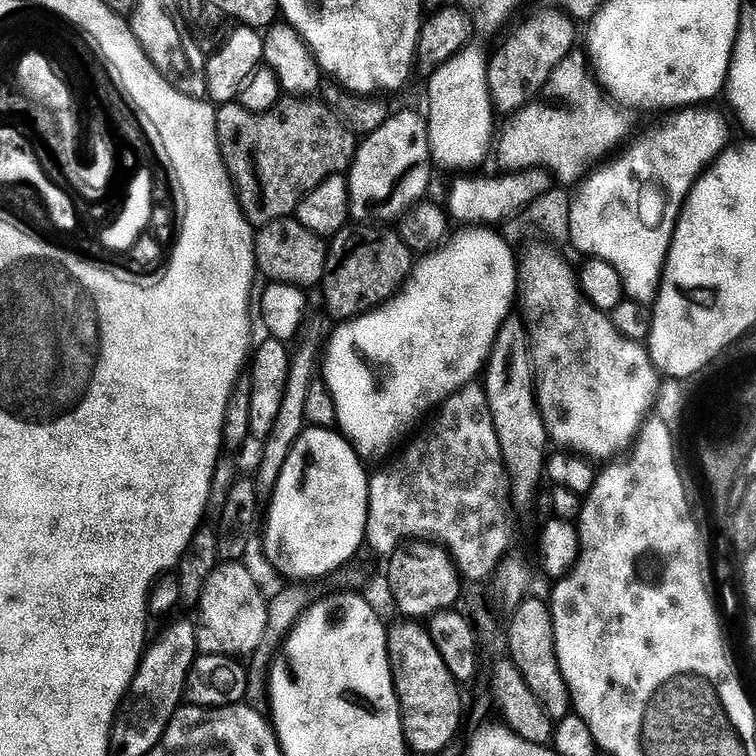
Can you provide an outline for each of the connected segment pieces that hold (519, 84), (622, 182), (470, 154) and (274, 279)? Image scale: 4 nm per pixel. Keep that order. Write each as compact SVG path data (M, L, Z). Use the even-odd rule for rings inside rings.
M556 12L552 15L554 16L536 15L503 41L504 87L498 93L496 108L499 113L512 114L523 107L524 110L532 102L530 100L543 92L547 84L549 87L557 66L573 53L571 50L577 28L575 21L565 13Z
M692 106L677 111L665 128L650 133L625 156L595 171L579 185L580 193L571 201L571 246L585 252L585 257L610 262L622 278L629 301L643 306L655 301L672 235L688 195L697 180L715 164L716 157L729 147L728 124L722 113L710 109Z
M471 50L439 65L428 84L428 137L432 147L432 160L448 168L472 168L480 164L493 151L492 114L494 93L488 84L489 61L475 56Z
M295 218L270 222L256 232L256 267L269 277L271 283L284 283L292 287L310 290L325 279L329 271L328 248L325 237L306 230Z

